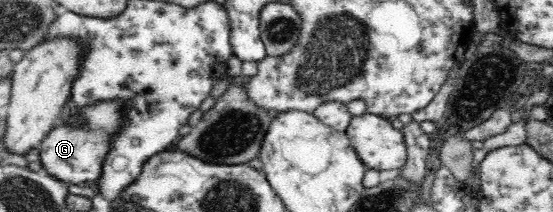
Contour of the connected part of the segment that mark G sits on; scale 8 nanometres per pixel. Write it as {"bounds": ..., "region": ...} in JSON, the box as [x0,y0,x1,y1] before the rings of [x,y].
{"bounds":[39,101,122,184],"region":[[[102,101],[86,107],[82,112],[81,127],[66,127],[59,123],[39,146],[42,170],[50,177],[69,184],[95,183],[102,174],[102,160],[110,150],[110,138],[122,126],[122,105],[116,101]]]}

